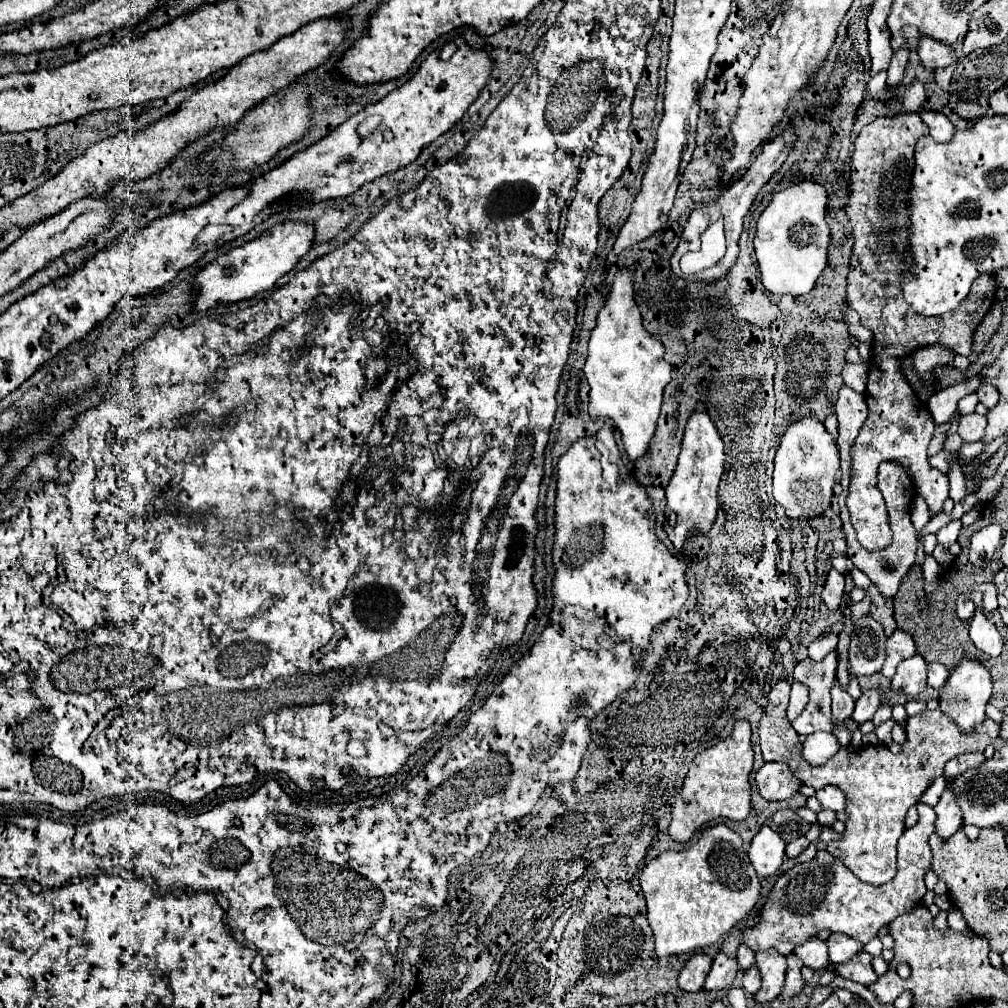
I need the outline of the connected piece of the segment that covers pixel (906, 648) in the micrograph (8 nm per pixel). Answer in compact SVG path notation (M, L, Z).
M897 628L887 640L887 660L885 660L883 668L881 668L881 674L891 678L895 674L897 664L901 660L905 660L905 658L915 656L915 654L917 654L917 646L915 646L913 636L909 632Z

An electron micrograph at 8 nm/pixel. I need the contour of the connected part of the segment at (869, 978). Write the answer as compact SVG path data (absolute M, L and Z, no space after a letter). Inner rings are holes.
M863 952L863 954L859 954L859 958L853 958L847 964L835 964L835 968L837 968L839 976L849 978L859 984L865 984L865 986L871 986L879 978L871 966L871 960L873 958L867 952Z

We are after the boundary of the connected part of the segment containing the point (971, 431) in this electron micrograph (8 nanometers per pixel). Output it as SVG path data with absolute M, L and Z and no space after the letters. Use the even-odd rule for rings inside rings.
M969 414L969 416L961 416L959 420L959 436L963 438L963 442L979 442L985 430L987 418L981 414Z

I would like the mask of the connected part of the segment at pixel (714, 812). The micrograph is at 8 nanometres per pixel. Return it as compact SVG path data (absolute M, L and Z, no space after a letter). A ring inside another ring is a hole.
M737 720L733 732L711 746L709 750L695 756L689 766L689 774L683 782L681 796L673 804L669 834L677 842L687 842L697 828L713 818L745 820L749 816L751 804L751 784L749 774L753 768L753 746L751 746L751 726L747 720Z

